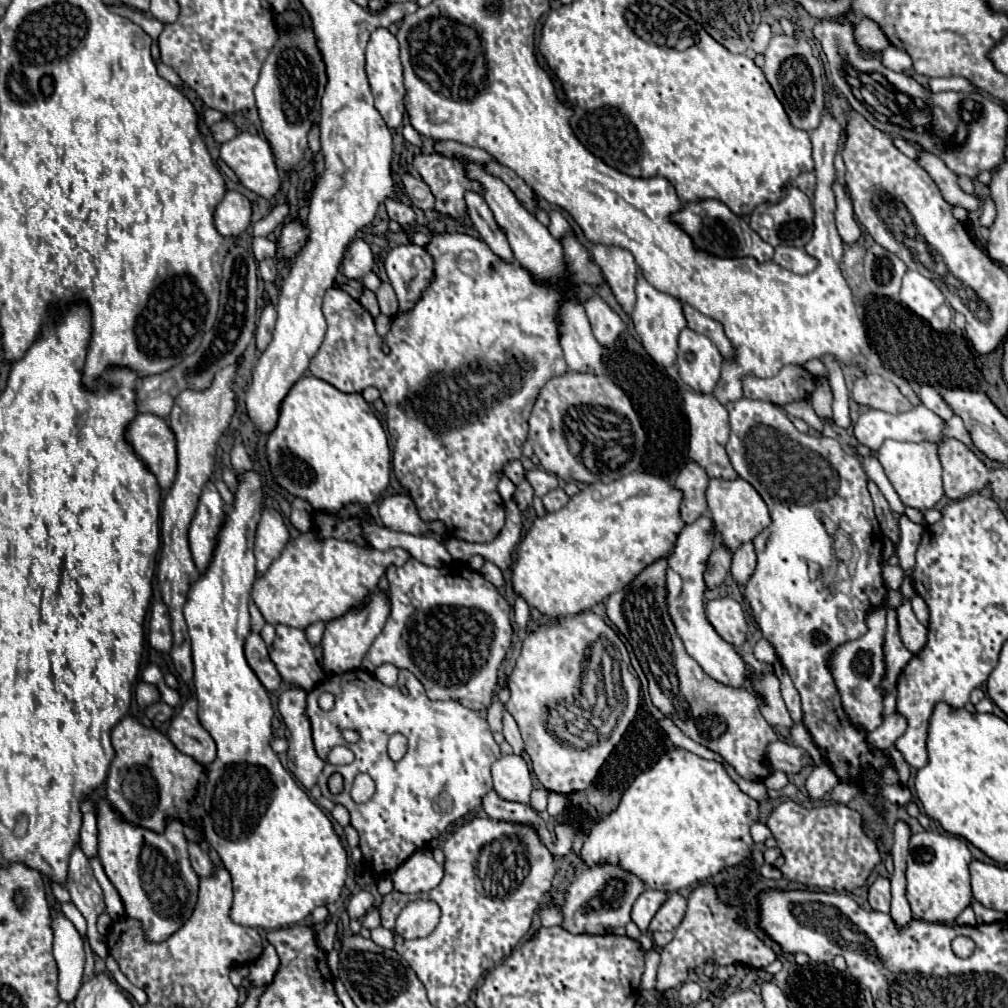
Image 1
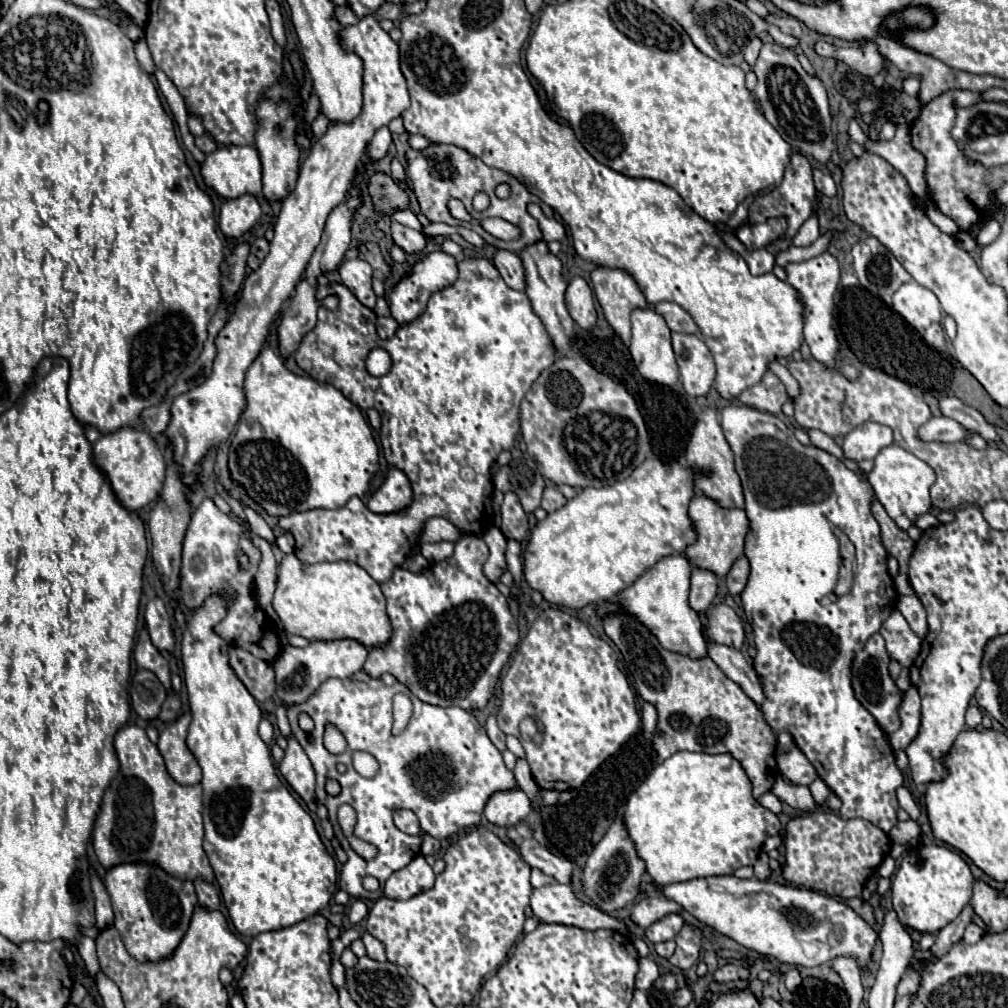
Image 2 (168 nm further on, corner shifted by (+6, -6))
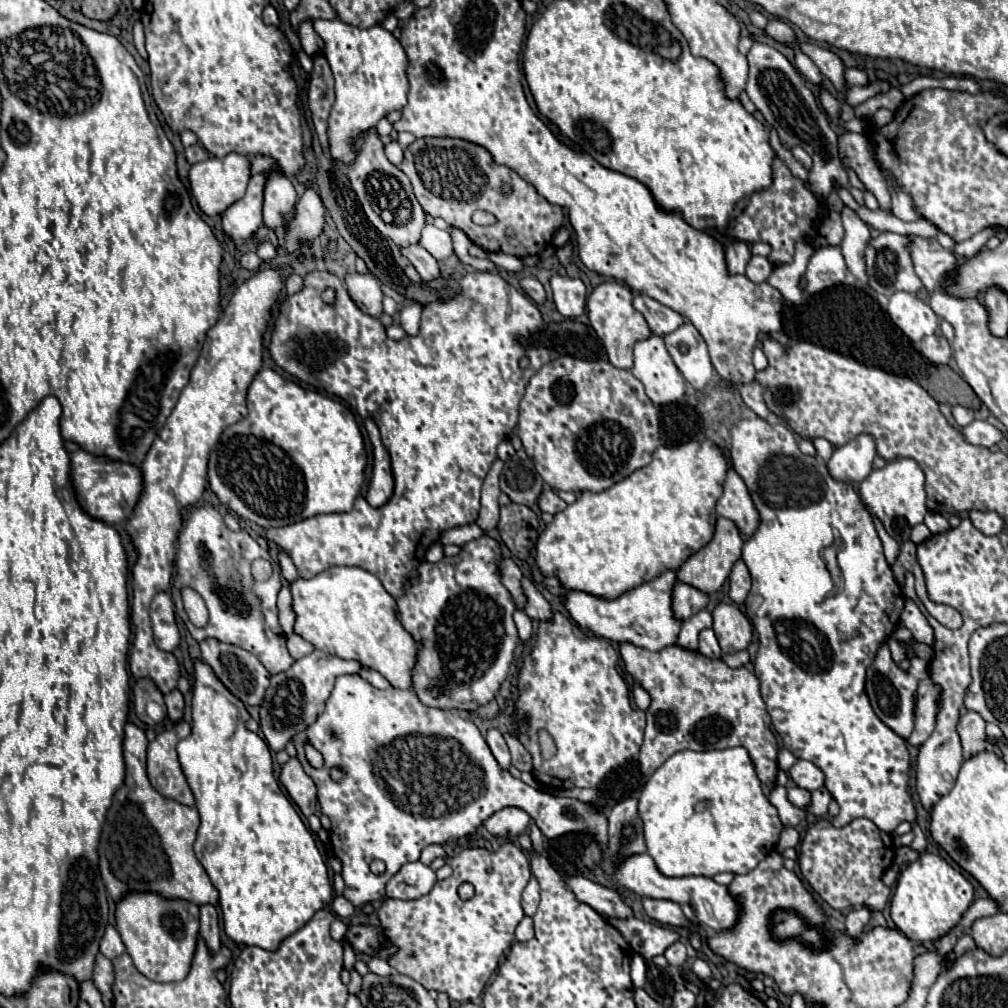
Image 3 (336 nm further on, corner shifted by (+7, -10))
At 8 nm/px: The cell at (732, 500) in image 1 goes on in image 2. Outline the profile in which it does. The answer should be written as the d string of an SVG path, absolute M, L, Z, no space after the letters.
M697 490L697 494L691 498L691 504L689 504L689 518L697 534L697 540L687 546L685 556L689 558L691 566L711 570L719 578L723 578L729 572L731 564L745 550L745 538L749 532L749 520L747 520L745 510L743 508L723 508L715 500L703 496L703 492Z

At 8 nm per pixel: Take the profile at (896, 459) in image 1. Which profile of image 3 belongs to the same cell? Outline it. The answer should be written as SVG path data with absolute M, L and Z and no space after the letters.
M898 458L894 462L888 462L880 470L872 470L872 474L860 482L858 496L862 506L876 516L886 532L898 542L906 542L910 538L910 530L920 524L926 516L926 492L924 492L924 472L920 466L910 458Z

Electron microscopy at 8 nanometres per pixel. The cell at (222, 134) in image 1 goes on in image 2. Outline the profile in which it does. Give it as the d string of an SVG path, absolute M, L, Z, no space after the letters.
M203 134L203 136L195 138L195 146L197 146L201 152L209 154L209 152L213 152L213 150L217 148L217 142L215 142L215 140L213 140L209 134Z

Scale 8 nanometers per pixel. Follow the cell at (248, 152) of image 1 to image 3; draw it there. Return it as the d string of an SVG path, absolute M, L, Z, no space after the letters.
M234 152L224 158L208 158L190 168L188 180L190 180L190 190L192 190L192 196L196 198L198 208L206 216L216 216L244 196L246 184L250 180L250 162L246 156L234 154Z

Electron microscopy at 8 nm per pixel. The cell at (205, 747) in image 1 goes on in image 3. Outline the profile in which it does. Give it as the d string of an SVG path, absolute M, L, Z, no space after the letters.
M186 722L176 724L172 730L164 730L148 744L148 780L166 798L184 806L194 806L194 796L182 774L176 744L190 734Z

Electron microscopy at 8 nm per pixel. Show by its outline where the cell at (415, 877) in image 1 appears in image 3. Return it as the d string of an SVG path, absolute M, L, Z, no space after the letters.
M418 862L404 864L386 884L386 896L388 898L400 898L400 900L412 900L428 894L432 886L436 884L436 874L430 866Z

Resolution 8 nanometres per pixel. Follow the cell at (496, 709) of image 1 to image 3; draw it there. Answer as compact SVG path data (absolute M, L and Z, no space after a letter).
M496 728L488 730L486 742L488 742L488 746L490 746L490 750L492 750L496 762L500 764L500 768L508 770L508 768L512 766L512 764L510 764L510 752L508 752L508 744L506 744L504 736L500 734L500 730L496 730Z

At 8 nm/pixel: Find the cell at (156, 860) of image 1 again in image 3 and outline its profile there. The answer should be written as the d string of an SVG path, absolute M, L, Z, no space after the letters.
M132 892L116 906L116 930L120 932L134 966L146 978L154 982L174 982L190 972L198 942L198 916L198 906L186 900L164 900L158 894Z

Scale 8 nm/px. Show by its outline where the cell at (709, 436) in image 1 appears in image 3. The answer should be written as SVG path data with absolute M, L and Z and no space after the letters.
M730 470L726 476L724 494L716 504L716 512L718 516L732 520L744 536L752 536L758 528L758 510L750 500L750 492L744 480L734 470Z

